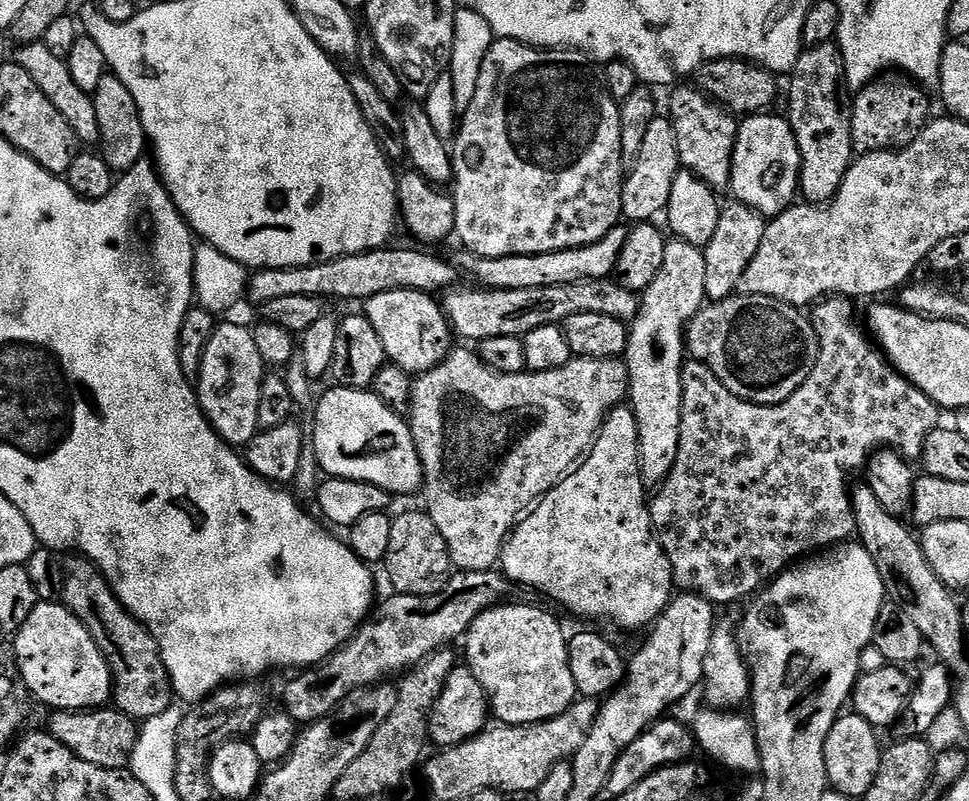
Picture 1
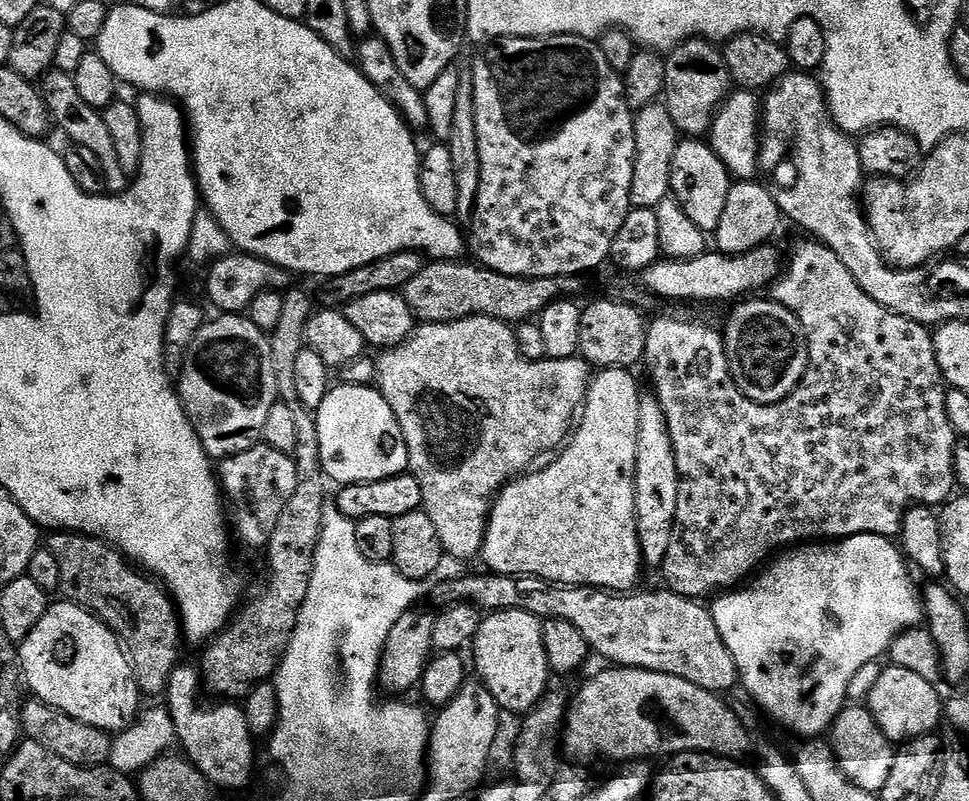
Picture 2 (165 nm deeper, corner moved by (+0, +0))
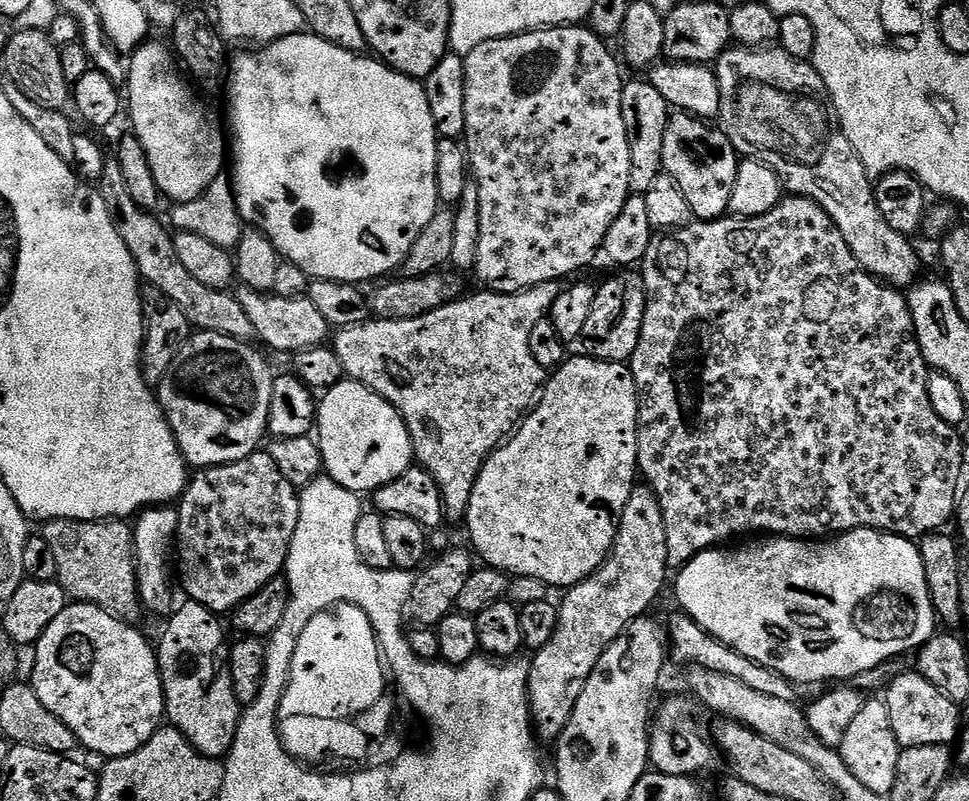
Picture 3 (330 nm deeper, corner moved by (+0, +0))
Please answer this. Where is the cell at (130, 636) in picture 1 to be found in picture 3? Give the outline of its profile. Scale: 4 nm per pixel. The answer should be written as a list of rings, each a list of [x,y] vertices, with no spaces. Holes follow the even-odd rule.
[[[50,520],[42,534],[50,542],[50,550],[58,561],[56,580],[64,588],[69,601],[93,604],[106,614],[136,626],[141,622],[142,605],[139,578],[136,576],[136,550],[133,525],[115,520]]]

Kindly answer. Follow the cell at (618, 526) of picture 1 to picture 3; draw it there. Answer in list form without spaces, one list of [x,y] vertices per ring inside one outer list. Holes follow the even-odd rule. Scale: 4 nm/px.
[[[587,354],[579,355],[565,359],[564,363],[547,377],[544,391],[540,393],[528,415],[520,421],[516,431],[507,437],[496,451],[488,455],[474,482],[466,517],[468,536],[473,544],[471,547],[479,559],[480,556],[484,559],[481,561],[487,567],[507,572],[512,578],[525,576],[528,580],[541,580],[552,588],[560,588],[559,590],[570,589],[575,584],[581,584],[584,580],[590,579],[608,560],[616,541],[616,531],[620,525],[622,510],[626,510],[626,502],[630,502],[630,494],[638,484],[636,431],[640,417],[640,393],[636,391],[636,380],[632,376],[631,367],[627,363],[612,364],[609,360],[595,360],[593,356]]]

